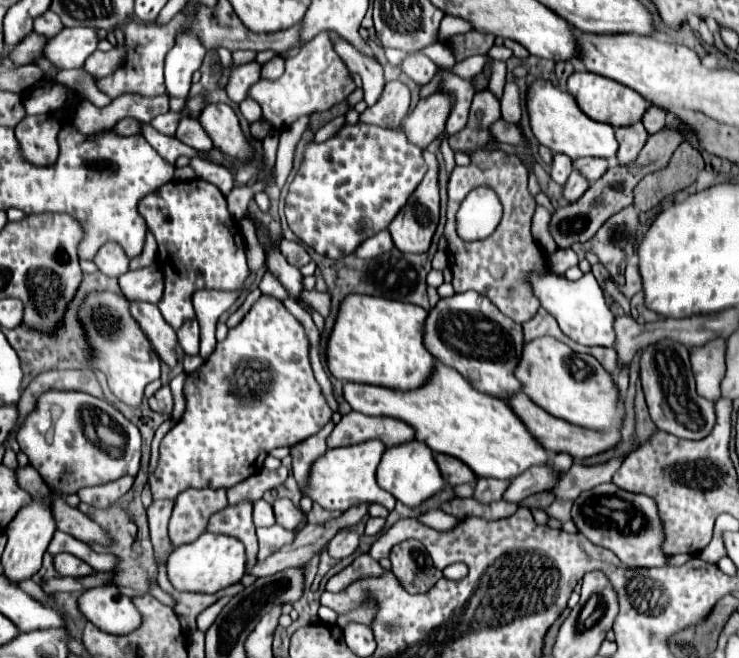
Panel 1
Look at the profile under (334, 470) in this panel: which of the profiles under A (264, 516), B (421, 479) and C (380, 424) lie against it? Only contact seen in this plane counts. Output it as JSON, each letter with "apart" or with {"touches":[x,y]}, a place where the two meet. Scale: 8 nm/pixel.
{"A":"apart","B":{"touches":[379,483]},"C":{"touches":[362,442]}}

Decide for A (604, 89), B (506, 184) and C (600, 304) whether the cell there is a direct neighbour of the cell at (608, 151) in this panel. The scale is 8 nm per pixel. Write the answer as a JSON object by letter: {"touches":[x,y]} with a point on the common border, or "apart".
{"A":{"touches":[586,114]},"B":"apart","C":"apart"}

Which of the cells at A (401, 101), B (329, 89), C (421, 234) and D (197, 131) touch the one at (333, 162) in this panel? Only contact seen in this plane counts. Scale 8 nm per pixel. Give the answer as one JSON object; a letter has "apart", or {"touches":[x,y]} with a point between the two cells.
{"A":{"touches":[378,126]},"B":"apart","C":{"touches":[413,190]},"D":"apart"}

